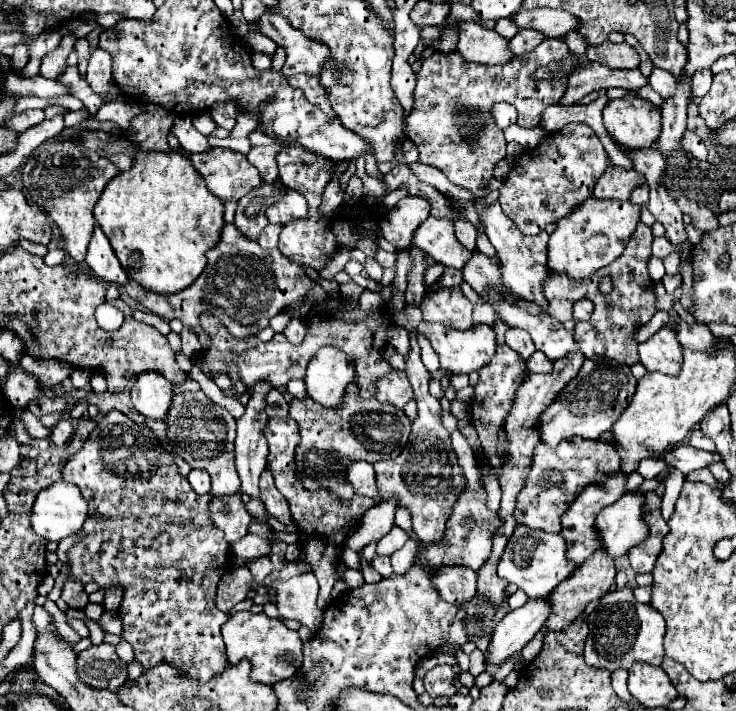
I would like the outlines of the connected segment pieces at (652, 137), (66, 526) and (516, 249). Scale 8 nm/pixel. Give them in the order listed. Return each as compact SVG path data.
M642 97L610 99L604 107L604 127L622 149L648 149L660 137L660 109L652 109Z
M56 481L52 487L40 491L40 495L32 507L32 529L46 541L58 543L70 535L76 535L82 529L86 517L88 517L88 503L82 497L80 489L76 485Z
M496 201L494 205L486 207L486 211L480 215L482 225L486 229L486 237L490 239L492 247L496 249L498 257L500 257L500 271L504 275L504 287L508 287L508 295L516 295L518 299L528 299L532 303L540 303L540 307L546 307L546 297L542 291L544 285L544 277L548 275L548 271L544 271L544 263L546 263L546 243L548 243L548 233L542 231L540 235L534 237L524 237L520 235L520 231L516 231L516 225L504 215L504 211L500 209L500 203Z

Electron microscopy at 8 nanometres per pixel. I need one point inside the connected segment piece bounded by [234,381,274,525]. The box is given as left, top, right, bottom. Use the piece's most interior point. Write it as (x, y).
(250, 454)

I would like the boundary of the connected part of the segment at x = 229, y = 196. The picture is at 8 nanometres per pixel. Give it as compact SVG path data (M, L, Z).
M230 149L208 151L208 155L190 155L190 161L200 171L206 181L206 187L222 203L240 201L240 197L262 185L260 173L248 159Z

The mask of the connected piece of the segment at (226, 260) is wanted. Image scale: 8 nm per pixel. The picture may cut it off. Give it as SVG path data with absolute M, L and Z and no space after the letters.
M226 225L218 245L208 251L206 269L192 287L180 291L180 295L156 295L144 291L138 283L128 283L126 293L158 317L180 319L198 335L204 349L206 341L202 339L206 339L206 335L200 327L200 313L212 313L230 329L230 333L250 337L268 327L268 321L274 315L290 309L292 303L302 301L312 285L314 281L304 275L300 265L292 263L286 255L280 255L278 249L262 249L256 241L244 237L234 225Z

